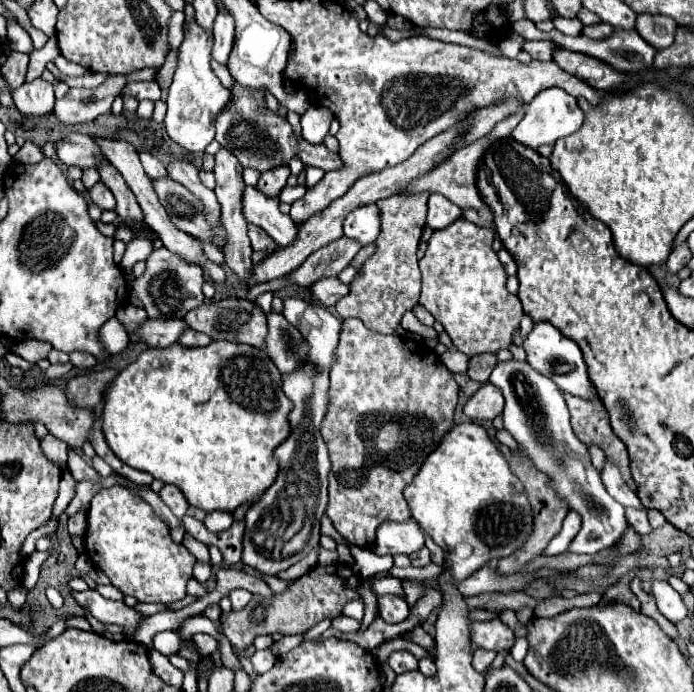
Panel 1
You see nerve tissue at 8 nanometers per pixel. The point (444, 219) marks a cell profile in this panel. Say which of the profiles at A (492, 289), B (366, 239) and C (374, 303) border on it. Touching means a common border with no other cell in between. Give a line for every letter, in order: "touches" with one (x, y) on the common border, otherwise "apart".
A: touches (448, 224)
B: apart
C: touches (427, 210)

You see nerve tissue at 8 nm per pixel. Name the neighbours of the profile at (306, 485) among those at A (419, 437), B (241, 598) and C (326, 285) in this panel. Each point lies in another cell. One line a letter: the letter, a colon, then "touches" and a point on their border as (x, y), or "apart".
A: touches (324, 418)
B: apart
C: touches (319, 305)

